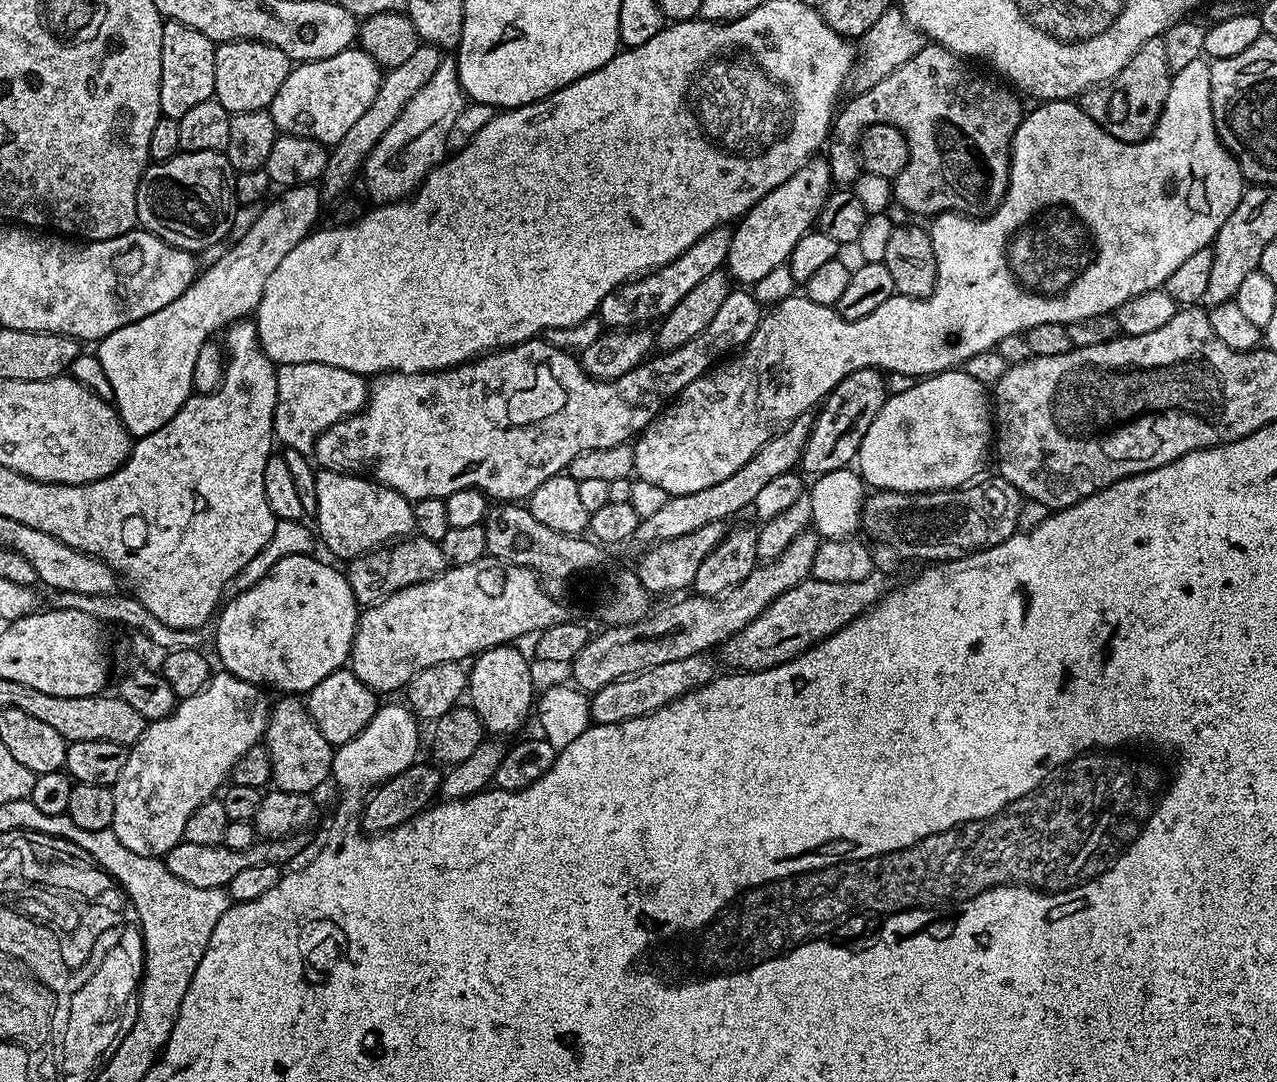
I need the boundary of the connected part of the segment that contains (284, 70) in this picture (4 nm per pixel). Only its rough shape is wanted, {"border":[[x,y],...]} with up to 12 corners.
{"border":[[257,40],[216,50],[214,98],[262,112],[294,61]]}

